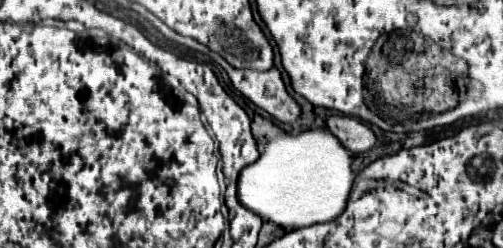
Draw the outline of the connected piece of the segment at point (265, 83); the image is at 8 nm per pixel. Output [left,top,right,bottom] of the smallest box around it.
[222,62,300,124]

